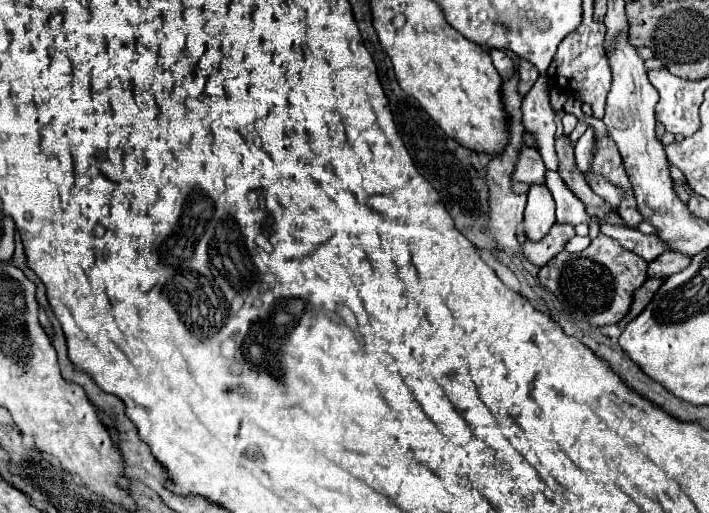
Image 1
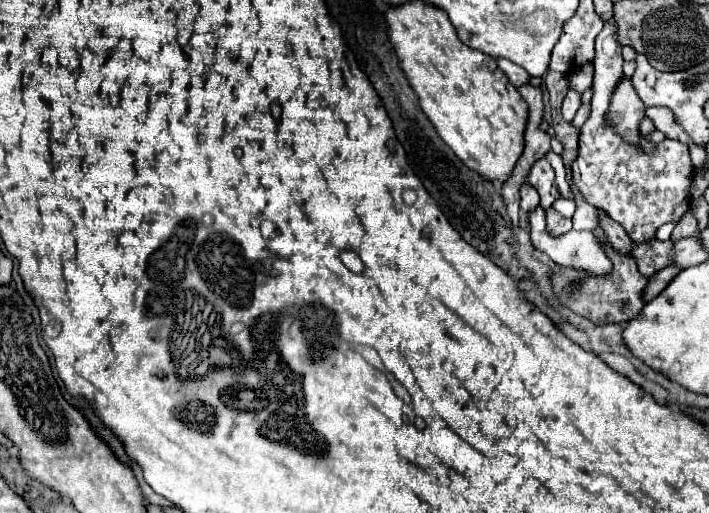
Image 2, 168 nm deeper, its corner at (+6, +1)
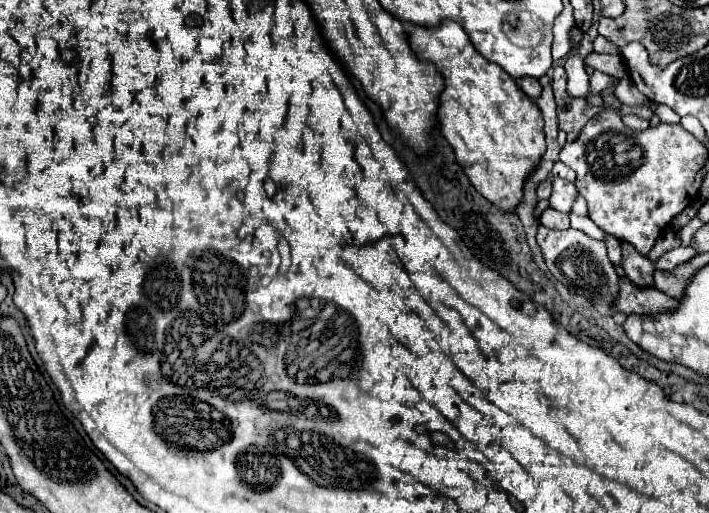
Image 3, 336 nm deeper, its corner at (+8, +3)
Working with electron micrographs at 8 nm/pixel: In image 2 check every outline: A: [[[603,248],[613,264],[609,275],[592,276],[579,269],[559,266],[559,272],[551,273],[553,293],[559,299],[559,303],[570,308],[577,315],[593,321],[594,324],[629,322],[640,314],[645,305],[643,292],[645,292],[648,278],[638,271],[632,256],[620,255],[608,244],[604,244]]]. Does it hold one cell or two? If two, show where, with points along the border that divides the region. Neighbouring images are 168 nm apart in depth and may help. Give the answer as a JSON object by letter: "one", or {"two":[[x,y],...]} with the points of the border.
{"A":"one"}

